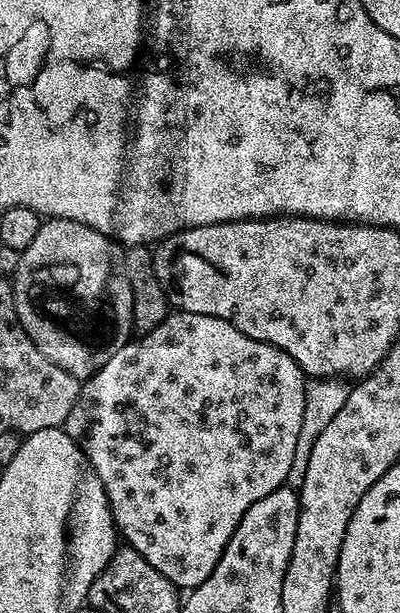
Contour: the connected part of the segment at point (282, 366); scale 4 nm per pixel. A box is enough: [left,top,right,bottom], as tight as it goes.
[62,312,306,592]

